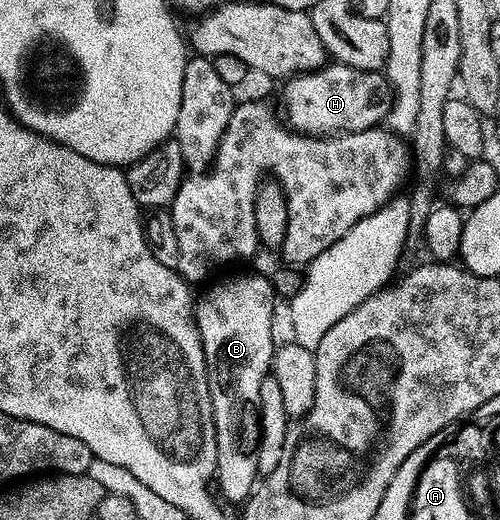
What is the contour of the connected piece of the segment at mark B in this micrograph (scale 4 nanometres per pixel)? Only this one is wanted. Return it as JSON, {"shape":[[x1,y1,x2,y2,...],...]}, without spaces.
{"shape":[[238,276,214,285,200,300,195,303,194,315,200,340,203,342,204,361,208,367,208,389,214,414,214,430,218,446,215,483,226,495,237,492,241,498,247,497,257,487,258,449,260,442,259,395,264,379,270,376,272,356,275,344,270,332,273,304,276,301,274,288,264,276]]}

